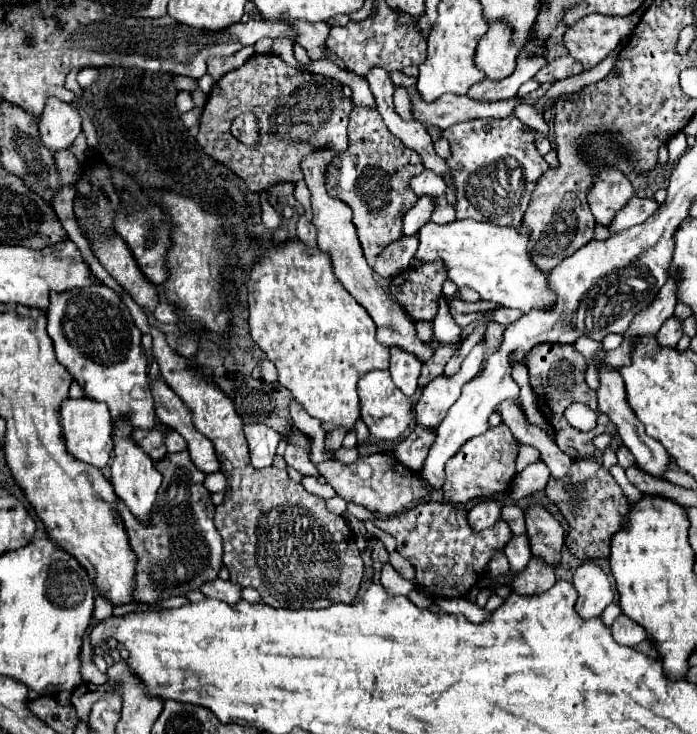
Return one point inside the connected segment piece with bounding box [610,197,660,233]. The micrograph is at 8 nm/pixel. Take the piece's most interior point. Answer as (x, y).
(638, 210)

